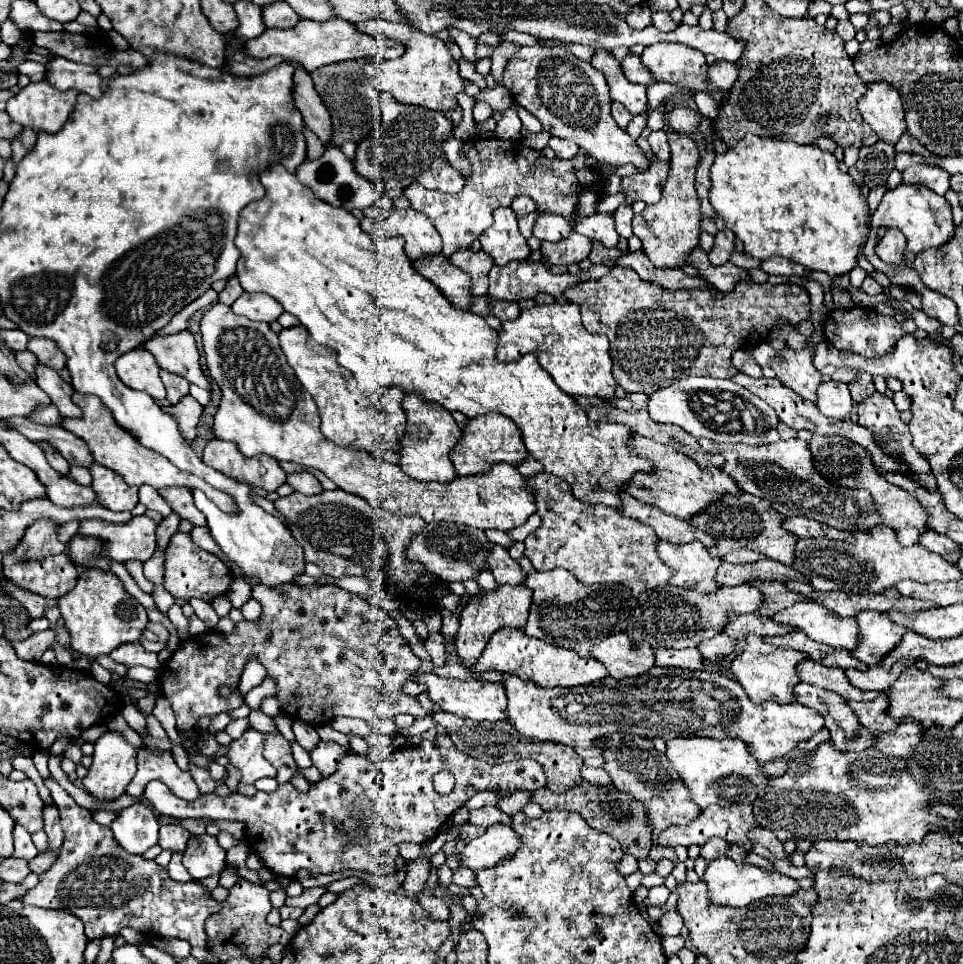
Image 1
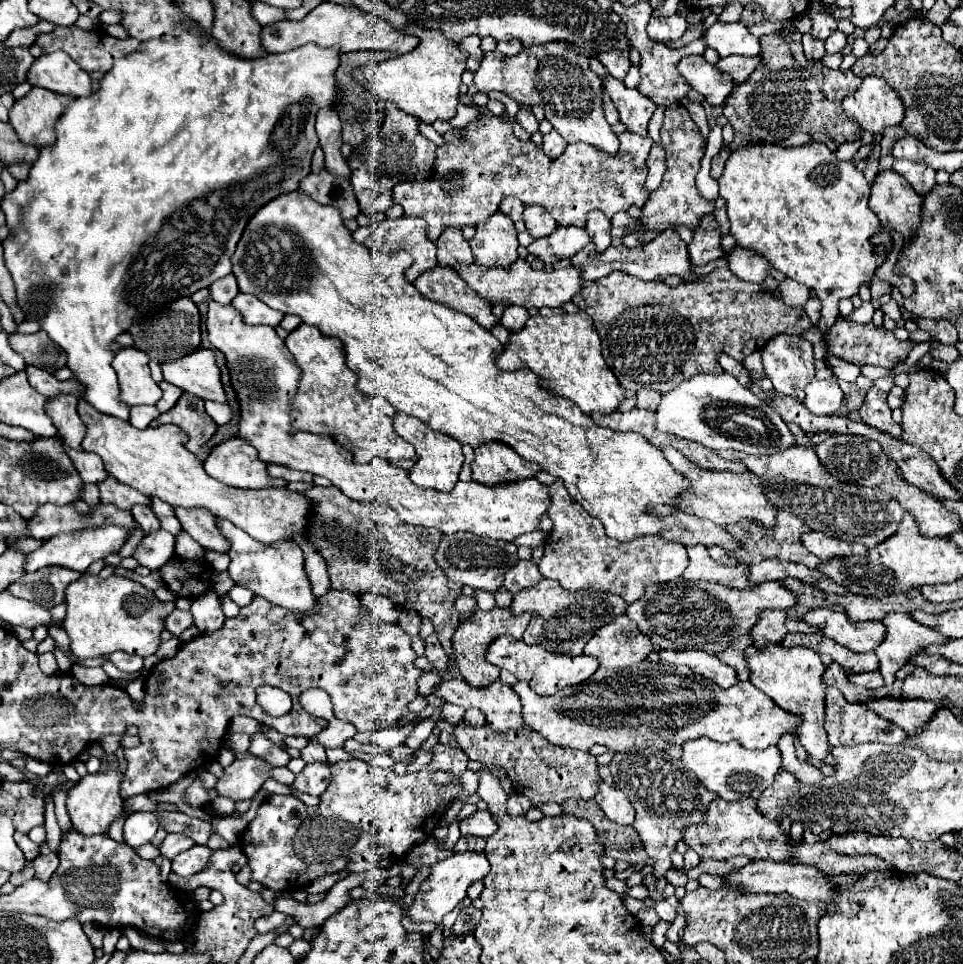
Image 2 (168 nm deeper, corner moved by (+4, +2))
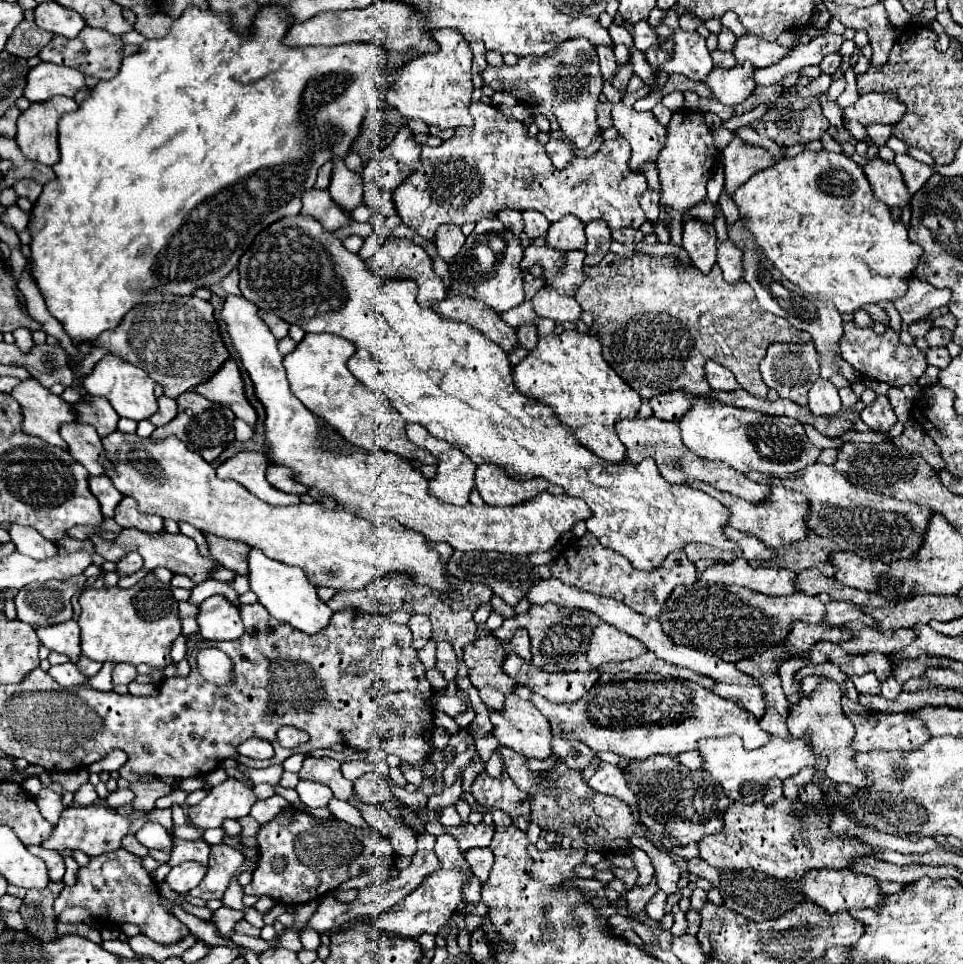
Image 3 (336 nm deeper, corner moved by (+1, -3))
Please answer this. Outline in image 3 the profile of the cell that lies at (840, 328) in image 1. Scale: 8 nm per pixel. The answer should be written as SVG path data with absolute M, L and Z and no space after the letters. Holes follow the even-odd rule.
M852 321L844 323L842 351L844 351L844 359L862 377L884 381L884 383L888 383L892 387L902 387L906 383L916 383L920 379L920 375L928 367L924 353L916 345L904 345L904 343L900 343L898 333L894 329L886 329L884 335L876 335L870 327L858 327Z

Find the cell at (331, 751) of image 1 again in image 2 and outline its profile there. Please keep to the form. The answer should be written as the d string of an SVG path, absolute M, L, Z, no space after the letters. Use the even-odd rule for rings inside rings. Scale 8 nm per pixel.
M329 762L323 764L307 764L295 778L293 786L301 792L313 794L313 796L321 796L331 780L331 770L329 770Z

